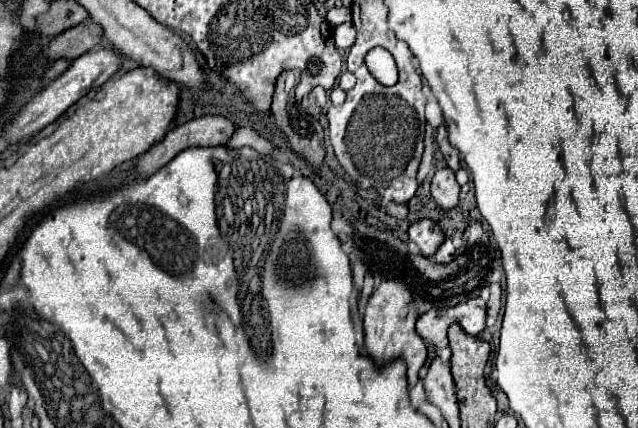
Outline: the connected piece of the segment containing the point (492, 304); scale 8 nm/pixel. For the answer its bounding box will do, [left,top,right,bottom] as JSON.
[487,284,501,318]

